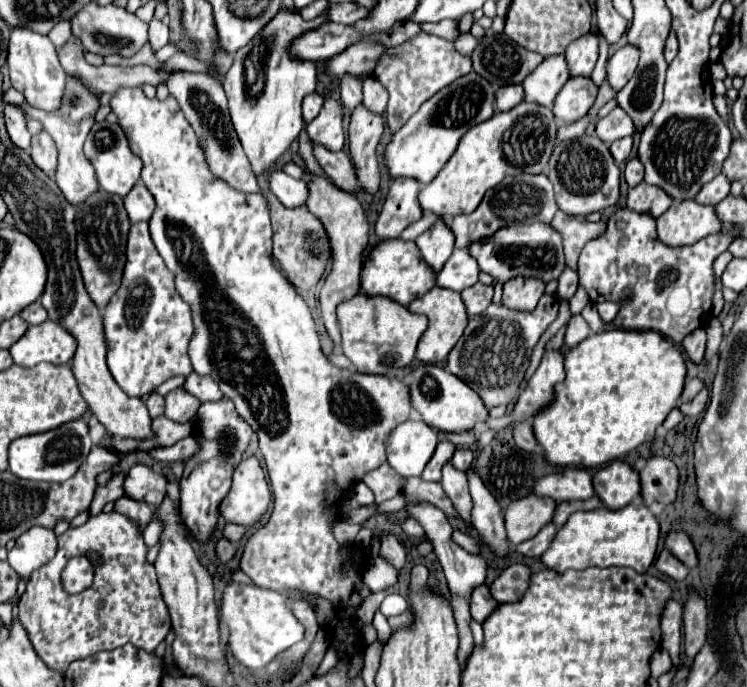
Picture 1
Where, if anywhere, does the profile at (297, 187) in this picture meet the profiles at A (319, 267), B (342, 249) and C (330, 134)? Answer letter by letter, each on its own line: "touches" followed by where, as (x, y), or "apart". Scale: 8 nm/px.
A: touches (282, 203)
B: touches (307, 190)
C: apart

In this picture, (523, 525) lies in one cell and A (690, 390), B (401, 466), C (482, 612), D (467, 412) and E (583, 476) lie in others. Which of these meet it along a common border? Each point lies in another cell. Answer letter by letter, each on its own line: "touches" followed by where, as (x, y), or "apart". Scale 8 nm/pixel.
A: apart
B: apart
C: apart
D: apart
E: touches (544, 496)

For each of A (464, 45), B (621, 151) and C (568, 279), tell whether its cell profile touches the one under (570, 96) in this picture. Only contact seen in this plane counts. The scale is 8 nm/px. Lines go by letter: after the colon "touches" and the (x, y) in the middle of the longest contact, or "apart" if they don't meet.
A: apart
B: apart
C: apart

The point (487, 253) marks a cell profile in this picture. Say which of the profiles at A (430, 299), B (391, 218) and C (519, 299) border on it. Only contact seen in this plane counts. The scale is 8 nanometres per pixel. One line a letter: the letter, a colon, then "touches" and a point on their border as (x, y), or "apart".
A: apart
B: apart
C: touches (526, 276)

